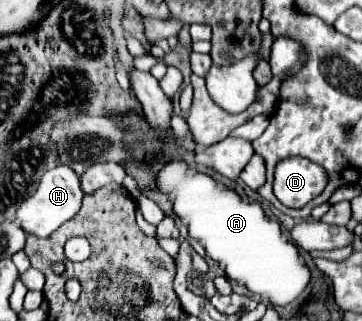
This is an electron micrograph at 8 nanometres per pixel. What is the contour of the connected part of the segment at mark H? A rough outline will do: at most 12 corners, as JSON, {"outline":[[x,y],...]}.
{"outline":[[58,165],[16,213],[48,237],[82,207],[78,173]]}

